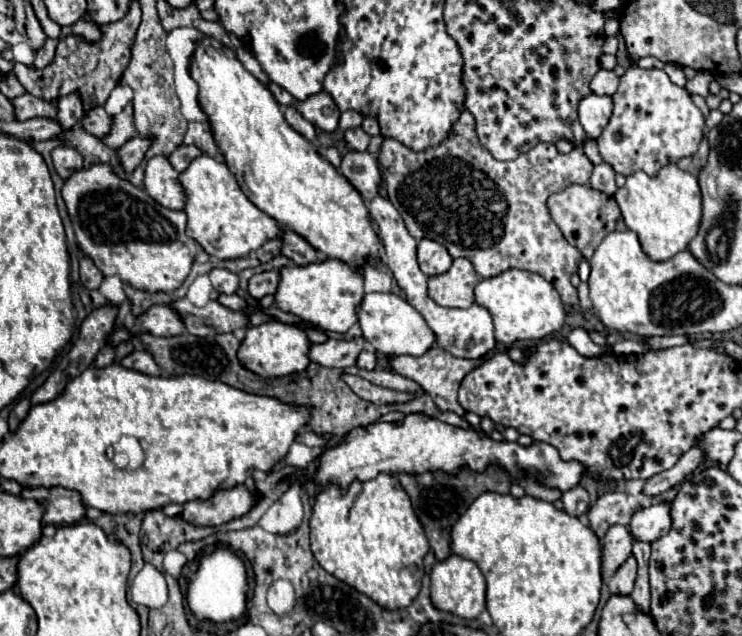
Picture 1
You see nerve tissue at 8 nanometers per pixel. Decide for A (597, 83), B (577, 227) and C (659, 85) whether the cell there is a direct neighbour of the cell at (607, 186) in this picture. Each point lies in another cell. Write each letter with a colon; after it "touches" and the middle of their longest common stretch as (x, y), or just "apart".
A: apart
B: touches (600, 191)
C: touches (610, 166)

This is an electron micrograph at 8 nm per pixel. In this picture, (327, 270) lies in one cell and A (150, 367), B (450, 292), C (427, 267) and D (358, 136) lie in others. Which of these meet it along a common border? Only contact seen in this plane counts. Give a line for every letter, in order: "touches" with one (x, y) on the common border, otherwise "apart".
A: apart
B: apart
C: apart
D: apart

